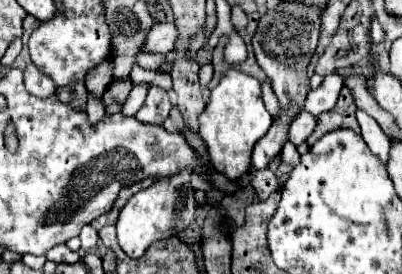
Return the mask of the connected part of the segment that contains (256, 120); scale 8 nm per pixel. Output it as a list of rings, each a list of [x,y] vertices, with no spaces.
[[[232,69],[212,89],[210,101],[206,103],[198,121],[200,121],[198,133],[208,149],[212,167],[224,177],[228,177],[230,181],[234,181],[250,169],[252,149],[272,125],[272,115],[264,107],[260,81],[246,73]]]

